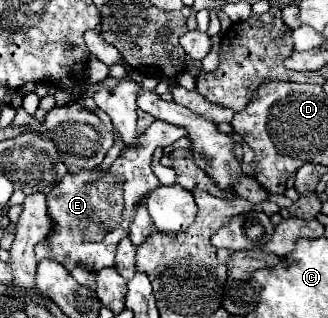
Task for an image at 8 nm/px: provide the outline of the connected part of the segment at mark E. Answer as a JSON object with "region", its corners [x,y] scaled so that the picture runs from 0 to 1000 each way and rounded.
{"region":[[[473,377],[418,440],[412,465],[381,465],[332,535],[265,535],[198,547],[198,560],[143,610],[143,673],[155,679],[162,717],[143,755],[107,774],[107,818],[131,811],[192,830],[210,855],[229,836],[259,836],[271,855],[351,836],[351,792],[363,761],[393,742],[418,648],[442,629],[473,585],[479,553],[460,541],[460,497],[473,465],[515,459],[546,434],[570,428],[558,403]]]}

